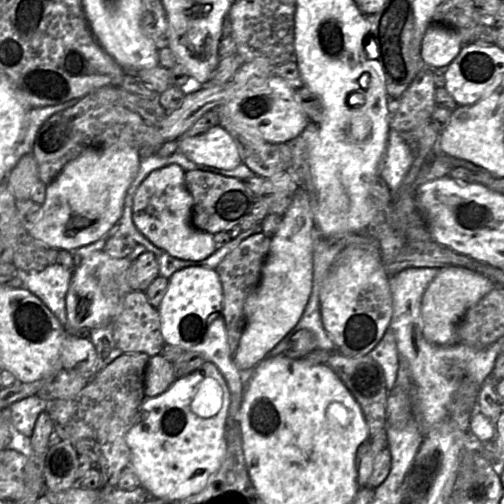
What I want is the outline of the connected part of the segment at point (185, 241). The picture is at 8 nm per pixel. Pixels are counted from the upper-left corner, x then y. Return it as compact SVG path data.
M169 164L152 171L138 187L133 202L133 222L154 245L183 260L203 260L217 248L214 234L201 231L191 223L193 197L185 183L185 170Z

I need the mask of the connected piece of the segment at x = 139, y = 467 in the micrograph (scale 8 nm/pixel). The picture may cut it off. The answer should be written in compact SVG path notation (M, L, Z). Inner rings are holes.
M210 361L195 371L176 378L171 386L155 397L145 397L136 419L126 434L131 451L130 466L140 485L156 499L184 499L202 489L209 477L218 470L225 457L224 428L231 402L226 380Z

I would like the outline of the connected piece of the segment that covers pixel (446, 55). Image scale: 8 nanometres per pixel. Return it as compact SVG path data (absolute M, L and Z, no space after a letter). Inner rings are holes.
M432 23L423 35L421 56L427 67L447 67L462 47L462 41L453 28Z

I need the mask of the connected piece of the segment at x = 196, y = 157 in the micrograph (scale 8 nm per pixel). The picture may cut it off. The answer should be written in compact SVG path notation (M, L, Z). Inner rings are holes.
M221 125L196 136L183 135L178 150L196 164L230 170L243 163L239 144Z

